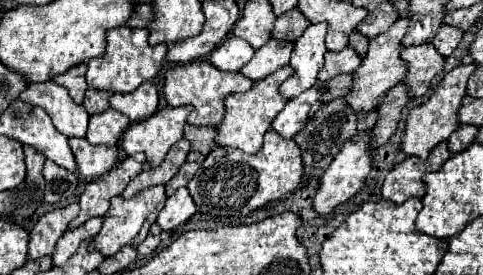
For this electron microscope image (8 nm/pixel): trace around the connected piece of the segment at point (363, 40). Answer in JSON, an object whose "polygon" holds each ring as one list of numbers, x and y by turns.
{"polygon":[[355,31,355,33,351,33,351,37,349,37,349,45,351,45,361,57,365,57,365,55,367,55,367,49,369,49,369,39,367,39,365,35,361,35,359,31]]}

